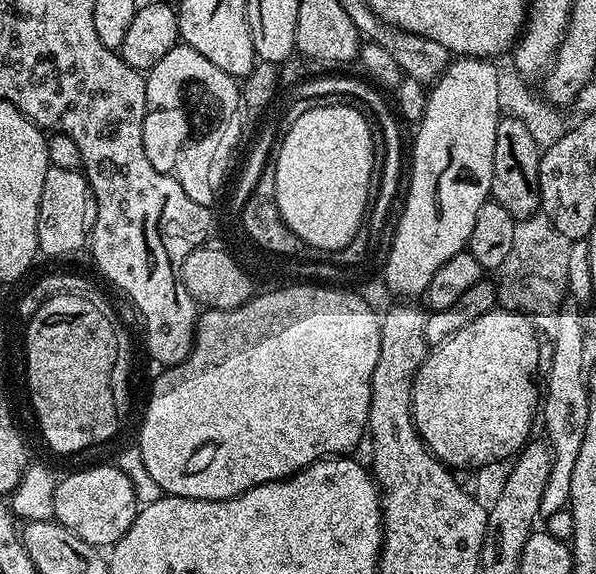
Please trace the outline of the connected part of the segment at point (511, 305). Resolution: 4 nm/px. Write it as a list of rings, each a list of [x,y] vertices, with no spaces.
[[[536,213],[527,219],[518,220],[513,229],[513,246],[509,257],[505,257],[505,261],[497,268],[499,279],[497,278],[495,297],[498,306],[504,311],[521,311],[528,317],[547,314],[550,316],[558,312],[559,308],[564,306],[565,294],[568,292],[567,274],[569,273],[569,249],[572,242],[572,239],[565,237],[565,233],[557,233],[553,221],[549,221],[547,215]]]

